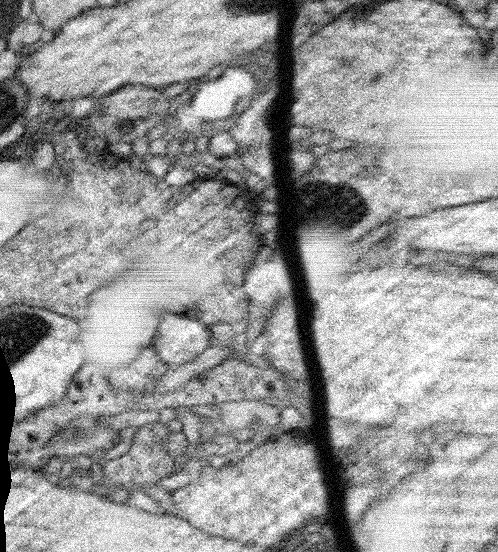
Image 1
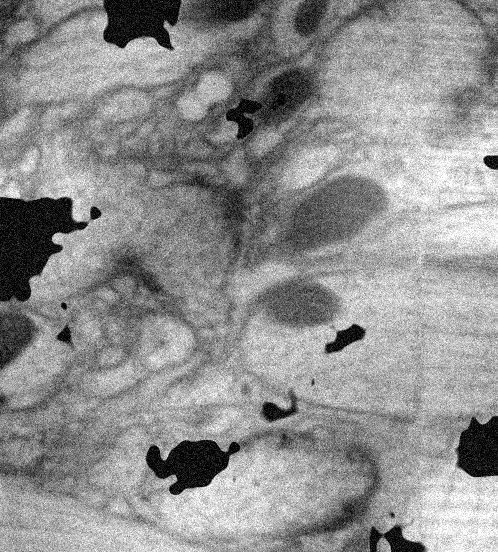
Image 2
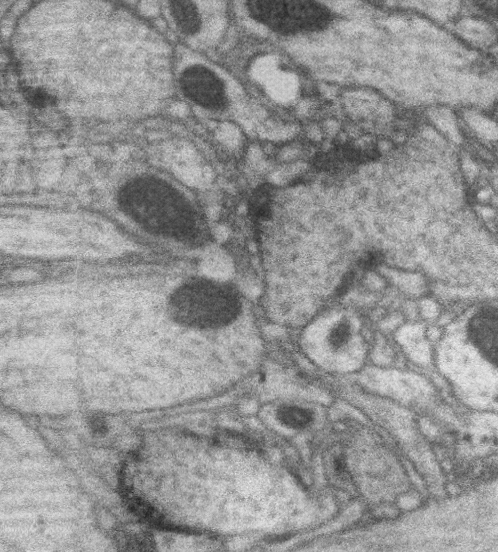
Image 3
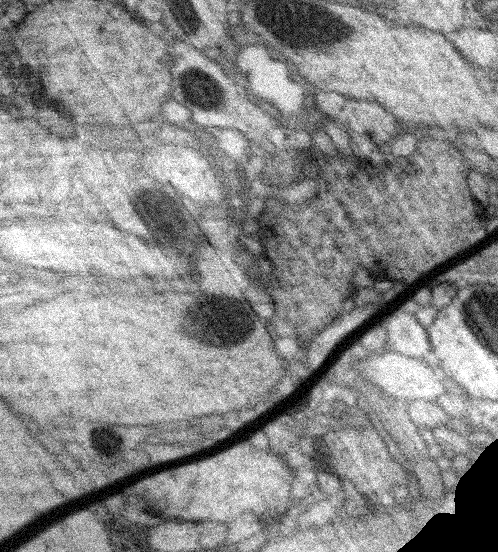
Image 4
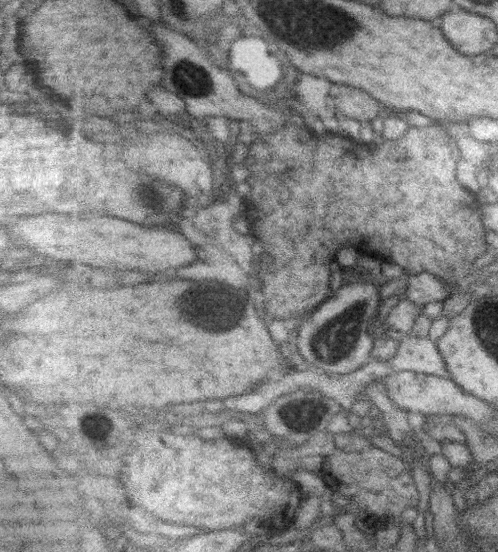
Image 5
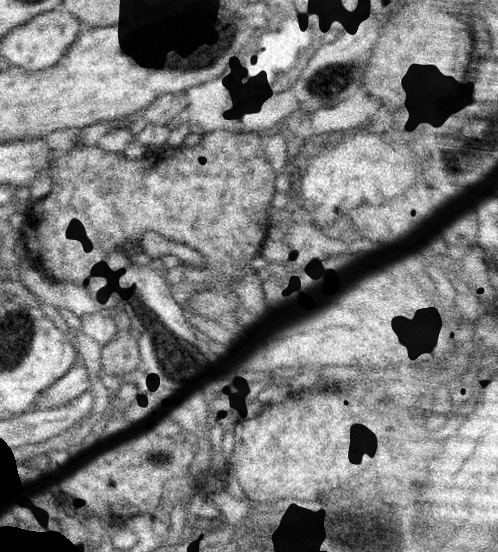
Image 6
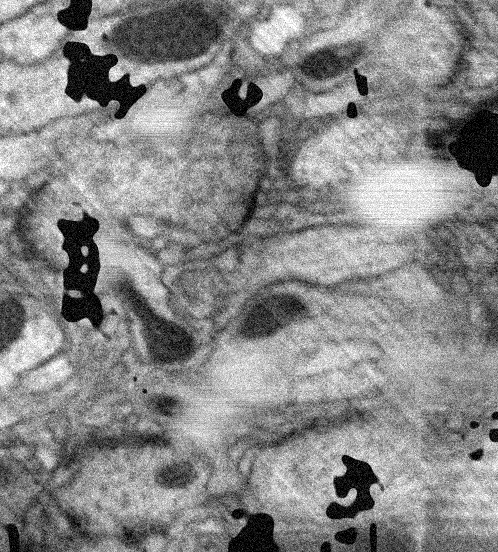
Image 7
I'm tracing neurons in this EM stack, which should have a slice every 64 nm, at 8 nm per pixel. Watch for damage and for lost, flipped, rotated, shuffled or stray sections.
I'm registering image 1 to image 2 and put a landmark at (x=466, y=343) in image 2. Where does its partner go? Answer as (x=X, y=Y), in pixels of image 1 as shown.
(x=451, y=346)

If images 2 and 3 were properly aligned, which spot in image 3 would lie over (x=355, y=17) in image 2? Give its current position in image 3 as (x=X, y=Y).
(x=142, y=17)

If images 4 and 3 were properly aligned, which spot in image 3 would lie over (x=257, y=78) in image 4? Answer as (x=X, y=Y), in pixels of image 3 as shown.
(x=252, y=70)

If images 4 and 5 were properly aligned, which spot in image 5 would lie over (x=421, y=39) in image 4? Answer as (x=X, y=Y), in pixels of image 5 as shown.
(x=413, y=26)

